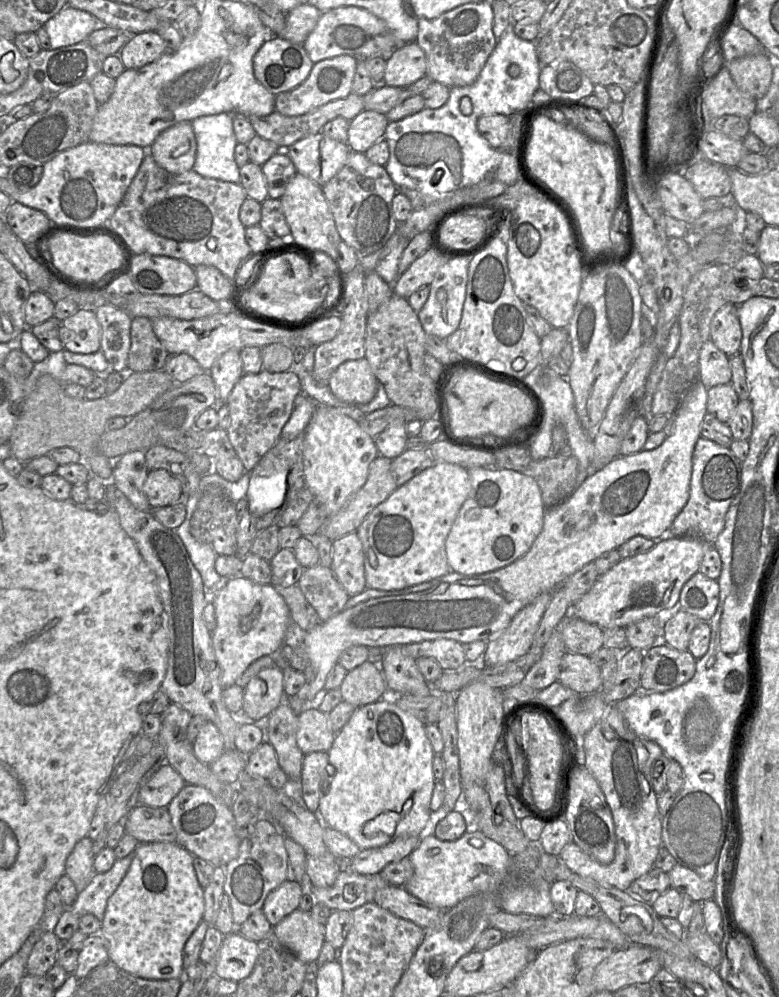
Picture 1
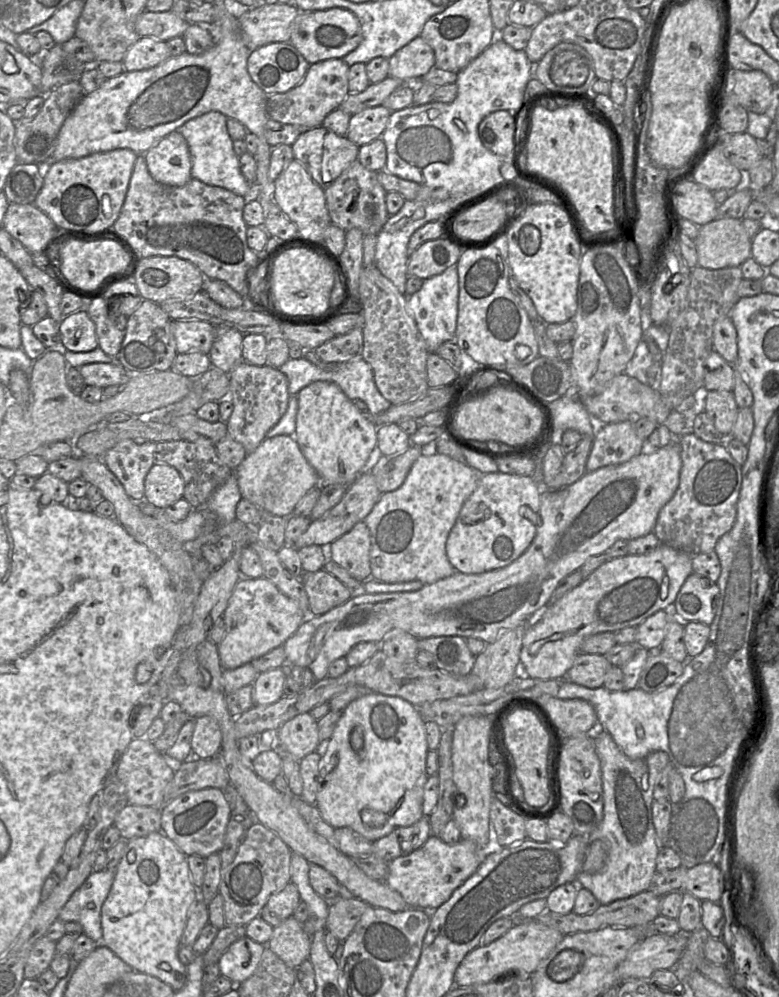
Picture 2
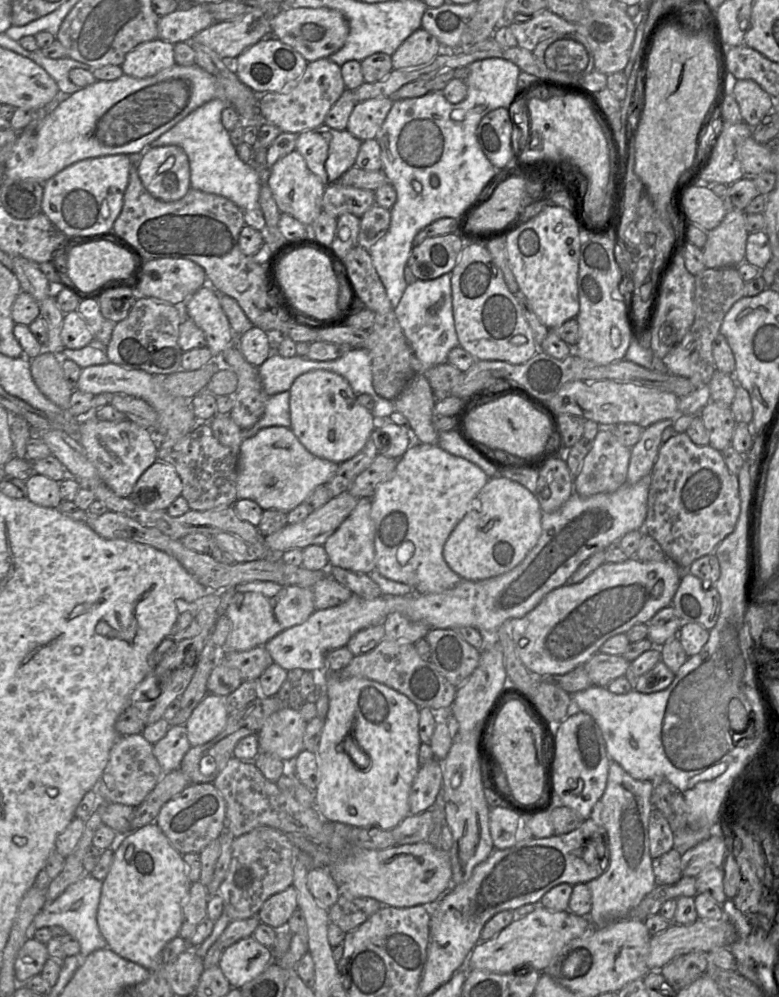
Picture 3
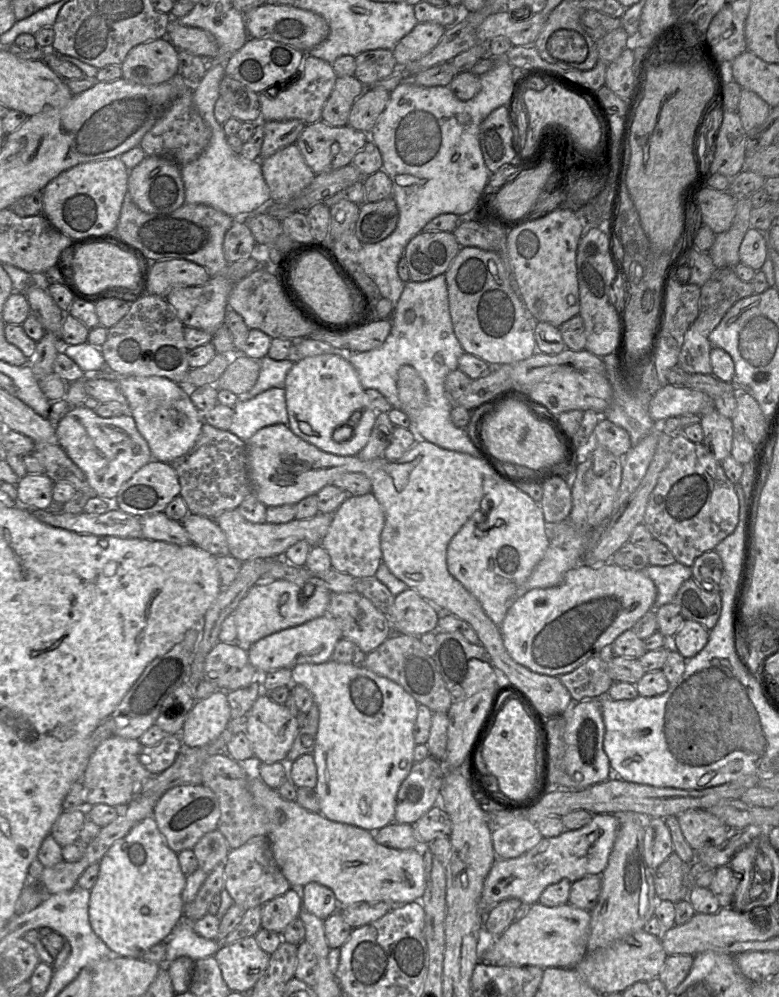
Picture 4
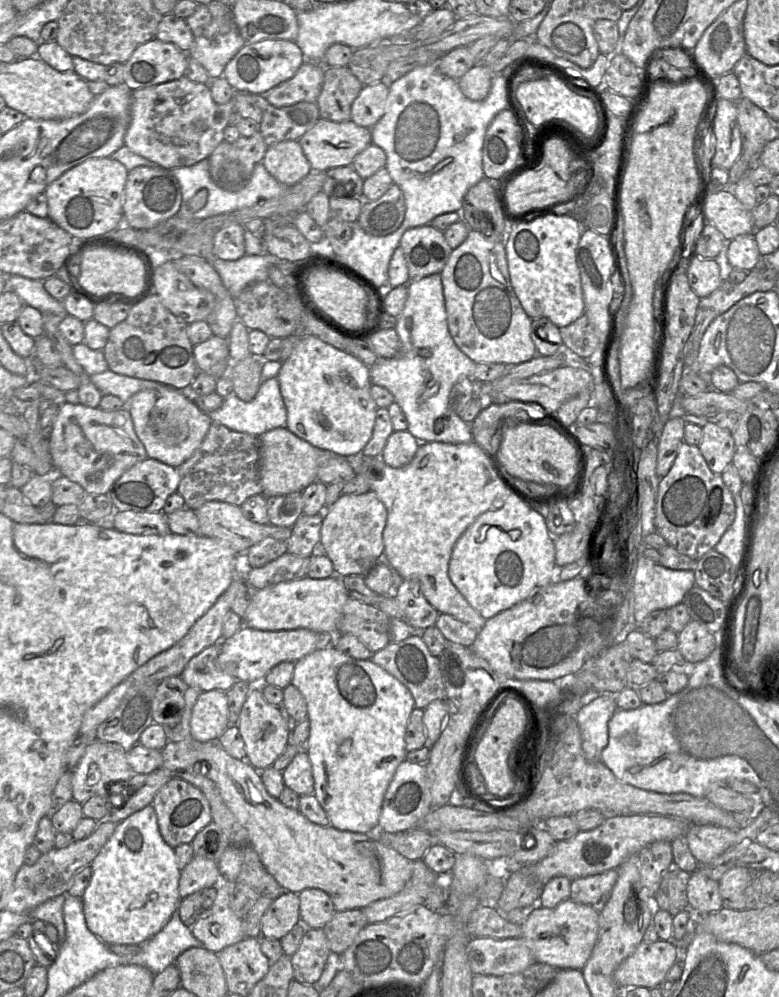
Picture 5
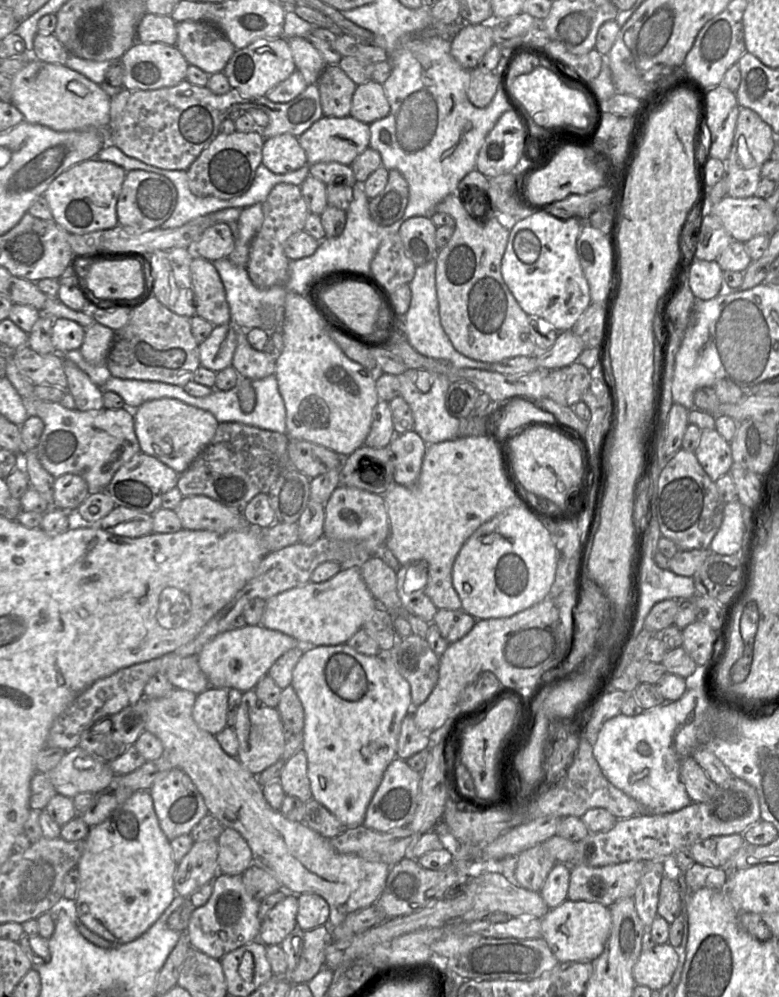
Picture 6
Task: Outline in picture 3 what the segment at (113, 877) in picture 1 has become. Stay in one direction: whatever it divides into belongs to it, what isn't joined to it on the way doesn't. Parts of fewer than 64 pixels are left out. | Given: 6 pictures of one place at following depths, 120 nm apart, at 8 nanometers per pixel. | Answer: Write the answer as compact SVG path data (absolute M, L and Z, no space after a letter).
M90 874L82 877L78 882L70 885L65 892L54 900L49 906L46 903L38 913L34 920L36 925L35 930L43 927L63 927L69 935L74 936L80 944L81 960L90 953L107 948L107 942L100 932L97 923L97 911L100 902L101 890L103 882L95 879Z

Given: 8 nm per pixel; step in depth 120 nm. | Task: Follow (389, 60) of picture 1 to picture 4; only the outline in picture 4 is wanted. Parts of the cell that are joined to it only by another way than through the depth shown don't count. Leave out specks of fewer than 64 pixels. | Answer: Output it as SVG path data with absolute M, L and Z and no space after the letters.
M432 22L418 23L392 50L398 67L417 61L433 50L446 28Z

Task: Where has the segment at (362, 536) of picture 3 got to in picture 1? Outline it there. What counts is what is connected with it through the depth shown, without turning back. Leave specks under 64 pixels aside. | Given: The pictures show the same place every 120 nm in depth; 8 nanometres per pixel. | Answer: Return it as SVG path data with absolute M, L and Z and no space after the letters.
M356 531L332 541L330 568L350 597L367 588L362 543Z

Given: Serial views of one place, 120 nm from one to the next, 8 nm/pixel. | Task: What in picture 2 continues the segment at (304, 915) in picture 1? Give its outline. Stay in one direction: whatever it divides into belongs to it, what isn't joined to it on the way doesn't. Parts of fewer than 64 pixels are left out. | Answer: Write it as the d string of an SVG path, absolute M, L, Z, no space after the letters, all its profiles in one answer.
M293 916L275 927L266 945L288 967L295 970L309 958L311 939Z

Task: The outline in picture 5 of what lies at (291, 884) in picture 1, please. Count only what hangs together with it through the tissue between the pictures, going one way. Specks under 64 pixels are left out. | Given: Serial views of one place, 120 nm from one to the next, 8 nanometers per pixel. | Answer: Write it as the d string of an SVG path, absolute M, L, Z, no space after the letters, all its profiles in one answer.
M284 891L274 899L261 920L261 937L282 939L300 920L299 894Z

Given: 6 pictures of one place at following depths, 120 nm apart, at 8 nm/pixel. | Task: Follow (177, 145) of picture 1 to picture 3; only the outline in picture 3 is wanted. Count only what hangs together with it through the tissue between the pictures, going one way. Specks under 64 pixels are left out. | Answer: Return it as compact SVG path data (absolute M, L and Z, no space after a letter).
M151 145L142 153L137 168L146 190L164 202L181 199L191 188L189 159L179 146Z

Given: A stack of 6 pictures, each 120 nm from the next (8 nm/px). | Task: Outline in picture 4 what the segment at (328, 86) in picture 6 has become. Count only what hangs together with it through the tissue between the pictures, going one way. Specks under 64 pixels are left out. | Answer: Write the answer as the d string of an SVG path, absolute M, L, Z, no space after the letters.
M355 76L338 77L323 108L322 121L336 127L348 125L352 106L365 89Z

